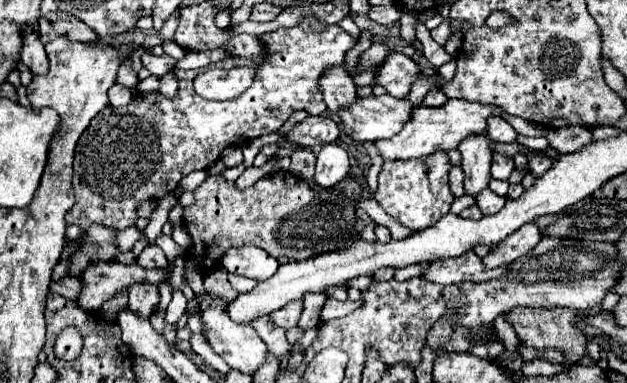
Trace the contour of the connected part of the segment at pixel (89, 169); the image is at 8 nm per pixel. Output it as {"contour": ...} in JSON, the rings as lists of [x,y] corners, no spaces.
{"contour":[[[303,18],[293,28],[281,28],[275,32],[265,32],[259,36],[259,42],[265,46],[265,58],[261,62],[253,62],[249,58],[229,58],[221,60],[209,68],[235,68],[235,66],[251,66],[255,68],[253,84],[237,98],[225,102],[213,102],[201,98],[193,90],[193,78],[203,70],[173,70],[179,80],[179,92],[173,98],[163,96],[159,90],[149,94],[137,94],[129,106],[113,108],[107,106],[101,110],[87,130],[81,134],[75,148],[73,162],[73,190],[75,190],[75,206],[65,214],[67,224],[75,224],[87,230],[93,224],[103,224],[107,228],[123,230],[127,226],[135,226],[137,222],[137,204],[143,200],[159,200],[165,194],[173,192],[181,178],[193,170],[205,170],[213,166],[221,152],[231,144],[243,144],[263,134],[277,132],[295,110],[307,110],[313,116],[319,116],[327,110],[321,90],[319,78],[329,66],[343,66],[345,54],[357,44],[353,36],[349,36],[339,24],[325,26],[317,22],[317,18]]]}

